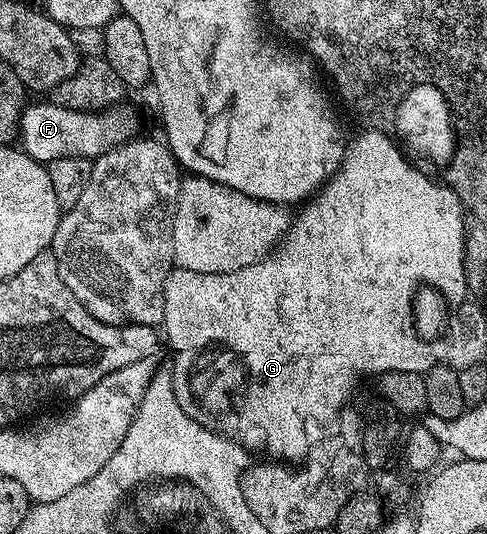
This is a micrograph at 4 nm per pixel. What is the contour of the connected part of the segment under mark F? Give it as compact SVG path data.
M52 102L30 103L21 115L19 147L32 160L48 162L64 156L96 158L127 144L138 135L137 112L133 108L110 106L100 110L71 110Z

